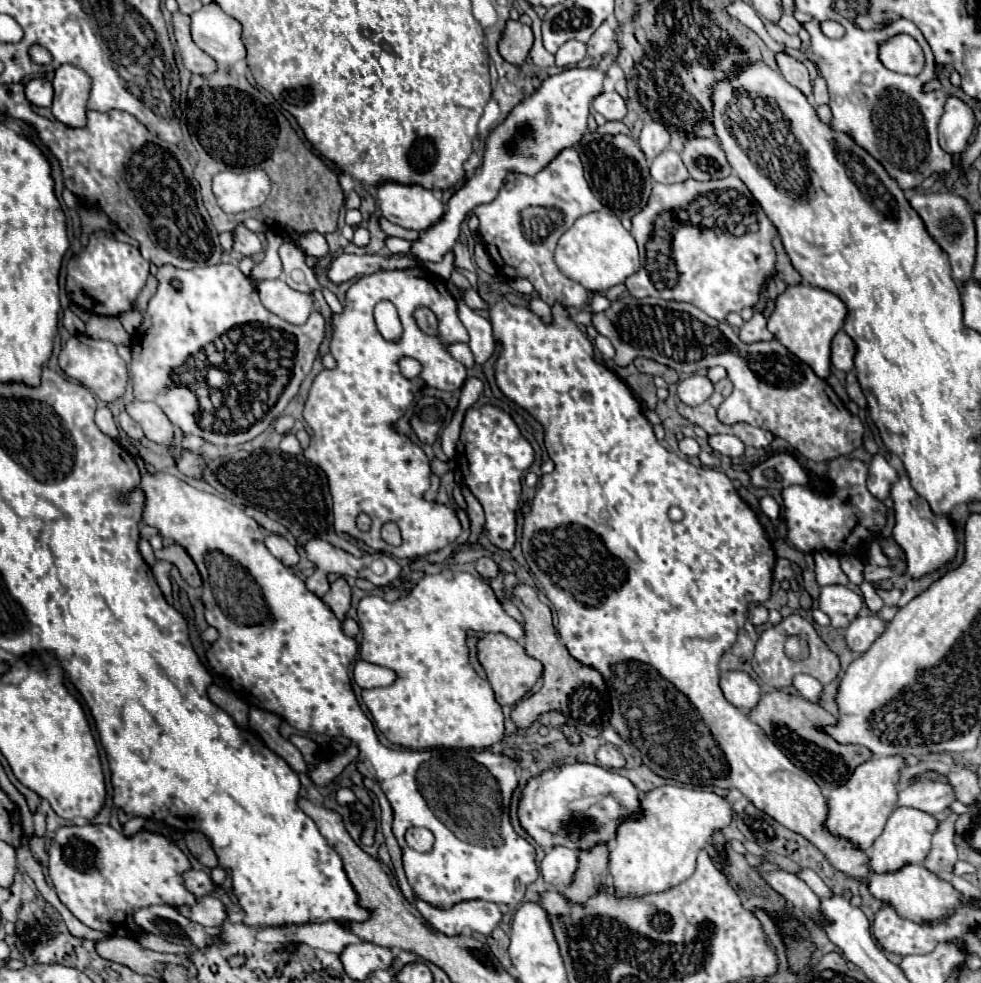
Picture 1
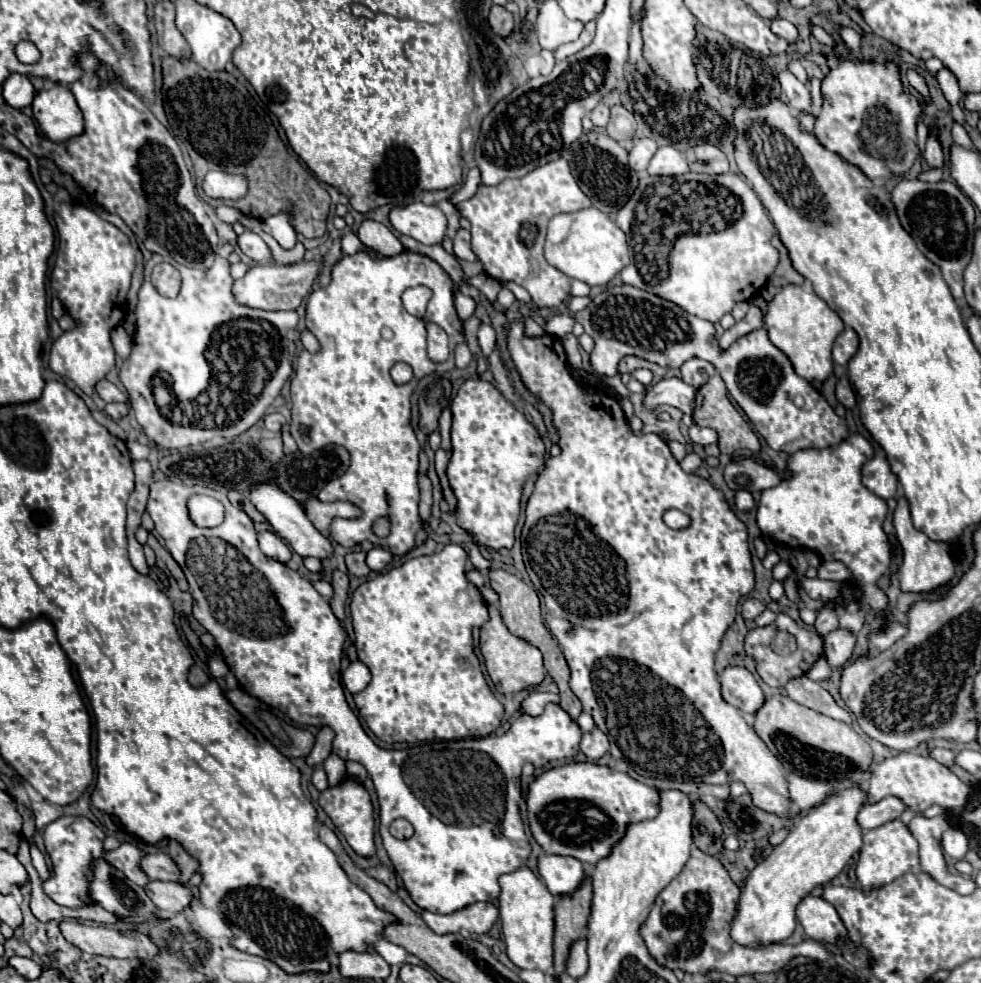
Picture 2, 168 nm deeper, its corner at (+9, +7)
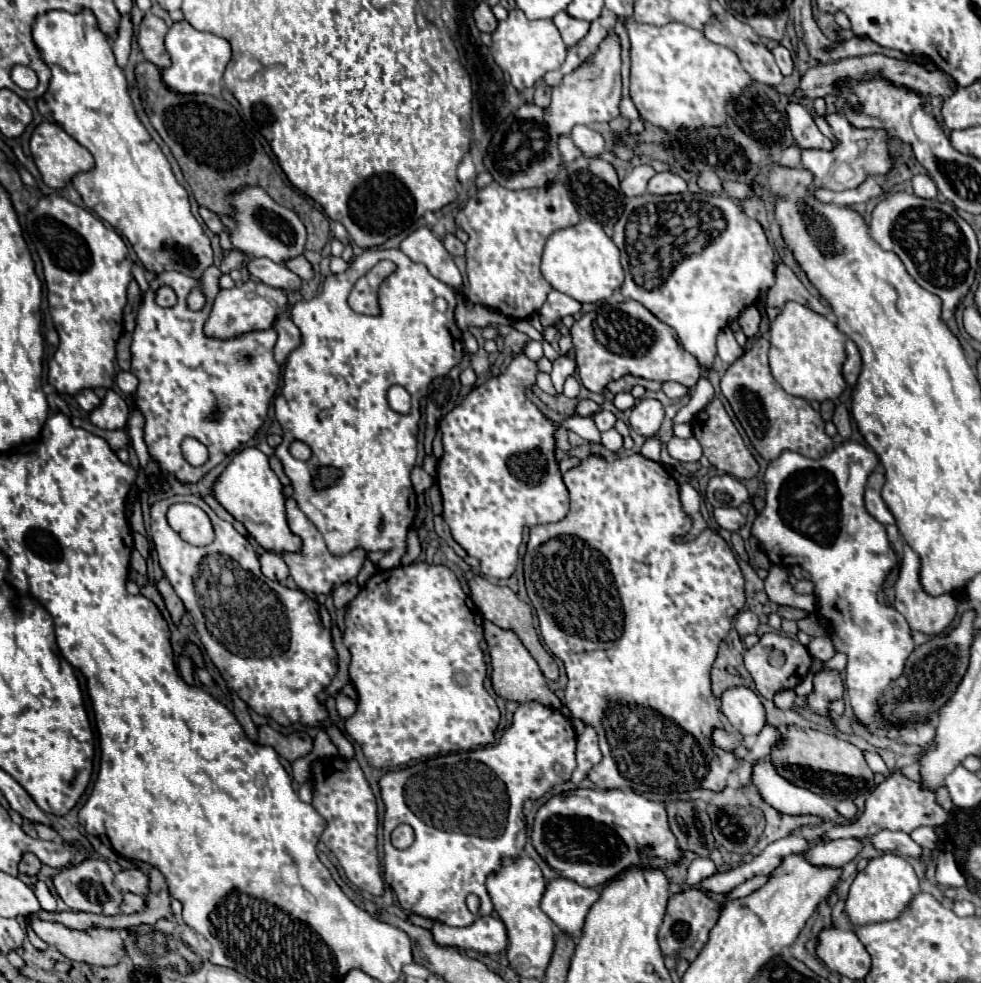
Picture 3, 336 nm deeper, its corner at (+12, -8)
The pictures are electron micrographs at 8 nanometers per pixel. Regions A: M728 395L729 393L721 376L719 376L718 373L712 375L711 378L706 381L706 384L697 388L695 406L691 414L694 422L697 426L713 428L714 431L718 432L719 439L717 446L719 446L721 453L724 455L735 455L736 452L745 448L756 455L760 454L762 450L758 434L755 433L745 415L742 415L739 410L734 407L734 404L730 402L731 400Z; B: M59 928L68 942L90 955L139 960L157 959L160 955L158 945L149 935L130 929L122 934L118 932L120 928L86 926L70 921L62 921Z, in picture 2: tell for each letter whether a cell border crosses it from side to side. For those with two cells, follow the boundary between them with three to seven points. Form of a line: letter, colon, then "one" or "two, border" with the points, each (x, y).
A: one
B: one

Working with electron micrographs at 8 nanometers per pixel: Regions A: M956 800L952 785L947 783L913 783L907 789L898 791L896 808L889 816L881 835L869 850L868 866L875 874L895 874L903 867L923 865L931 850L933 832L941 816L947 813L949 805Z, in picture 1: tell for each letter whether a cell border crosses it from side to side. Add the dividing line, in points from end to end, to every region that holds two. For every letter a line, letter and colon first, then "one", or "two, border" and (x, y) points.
A: two, border (896, 808), (898, 806), (909, 806), (936, 816)

